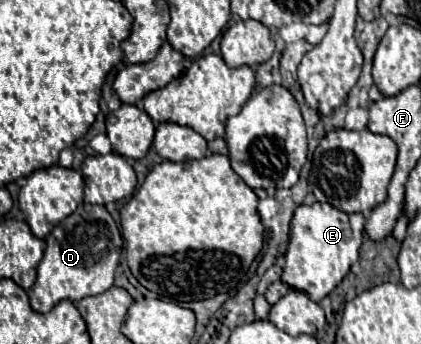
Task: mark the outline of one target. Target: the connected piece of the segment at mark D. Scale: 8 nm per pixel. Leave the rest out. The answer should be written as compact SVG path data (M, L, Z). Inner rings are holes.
M81 203L67 221L55 225L55 229L45 237L47 249L39 263L37 281L29 289L31 307L39 313L51 311L59 301L69 299L73 303L87 295L99 295L113 285L115 269L121 259L123 239L117 229L115 219L103 205Z

